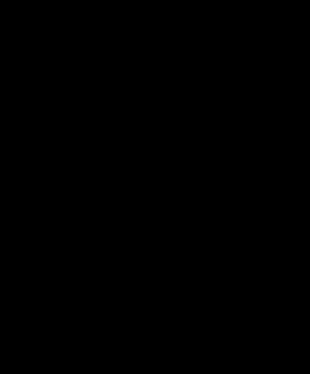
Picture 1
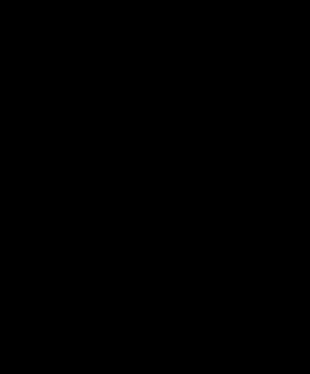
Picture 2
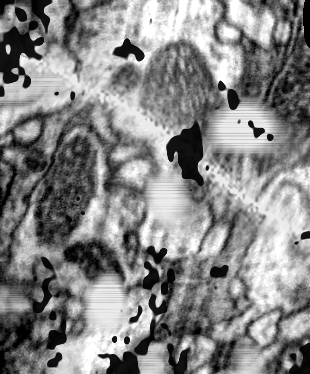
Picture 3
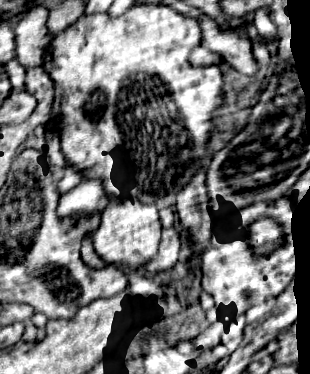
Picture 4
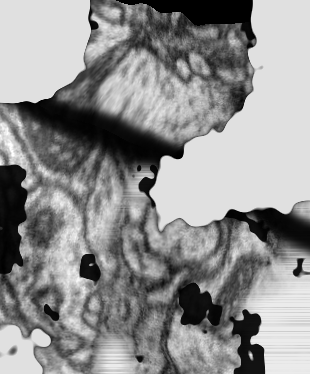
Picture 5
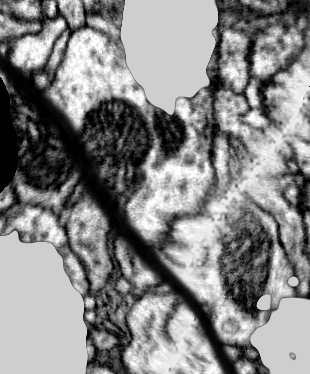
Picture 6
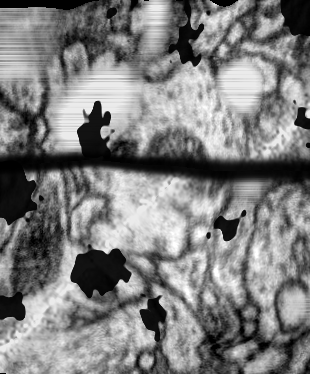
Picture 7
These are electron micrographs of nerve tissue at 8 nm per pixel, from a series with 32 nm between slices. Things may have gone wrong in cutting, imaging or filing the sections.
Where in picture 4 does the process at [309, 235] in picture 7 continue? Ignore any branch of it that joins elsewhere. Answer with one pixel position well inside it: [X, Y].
[239, 284]

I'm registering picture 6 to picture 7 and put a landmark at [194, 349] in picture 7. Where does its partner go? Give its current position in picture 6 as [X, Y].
[134, 336]

